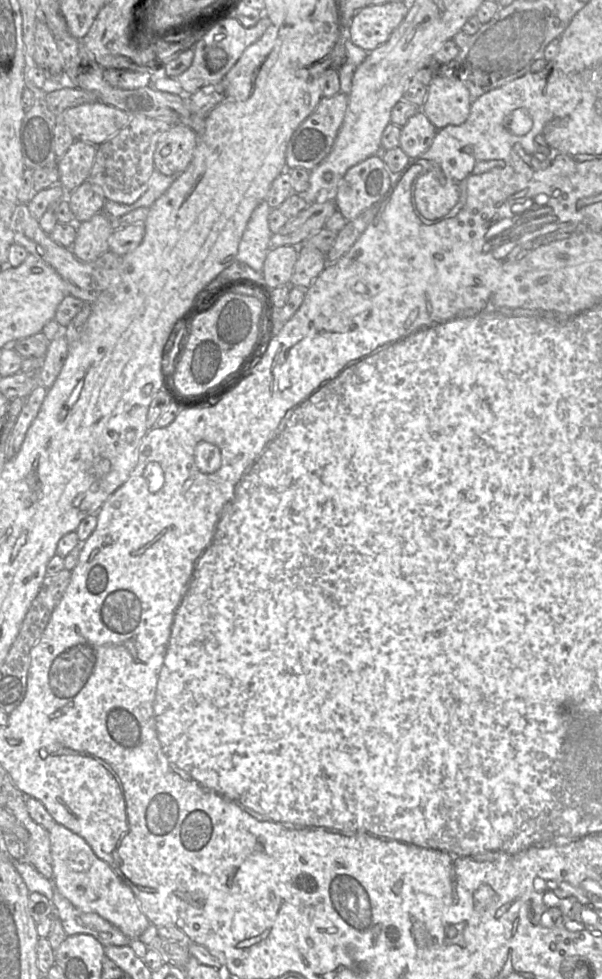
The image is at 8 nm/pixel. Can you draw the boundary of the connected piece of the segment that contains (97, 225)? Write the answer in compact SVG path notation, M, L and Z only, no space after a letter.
M105 211L89 220L77 223L77 235L71 250L82 262L92 262L109 250L109 240L113 233L111 217Z

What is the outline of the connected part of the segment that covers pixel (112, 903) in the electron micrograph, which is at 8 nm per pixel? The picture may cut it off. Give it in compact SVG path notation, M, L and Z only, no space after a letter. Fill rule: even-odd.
M56 823L49 830L49 835L55 888L76 908L86 913L96 913L117 927L130 939L129 946L135 954L144 960L148 947L139 937L151 923L140 910L130 887L76 833Z

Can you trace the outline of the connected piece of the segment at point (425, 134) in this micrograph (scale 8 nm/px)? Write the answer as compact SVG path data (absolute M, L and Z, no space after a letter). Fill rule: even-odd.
M419 111L402 127L399 147L414 159L430 148L437 131L427 116Z

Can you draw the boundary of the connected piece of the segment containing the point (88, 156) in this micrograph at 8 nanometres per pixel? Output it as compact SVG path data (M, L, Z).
M75 140L64 156L57 160L59 184L67 195L88 179L96 152L97 146Z

